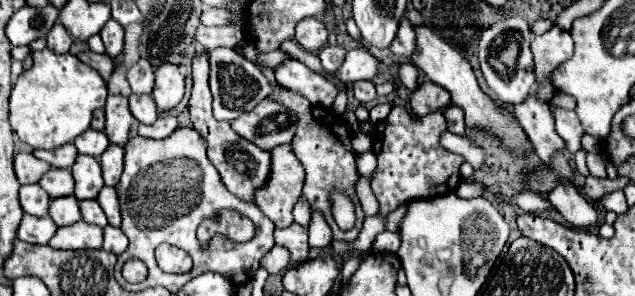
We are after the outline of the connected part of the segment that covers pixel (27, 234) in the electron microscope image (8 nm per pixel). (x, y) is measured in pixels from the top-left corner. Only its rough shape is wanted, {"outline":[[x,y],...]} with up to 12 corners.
{"outline":[[23,215],[17,237],[47,245],[57,225],[51,217]]}

